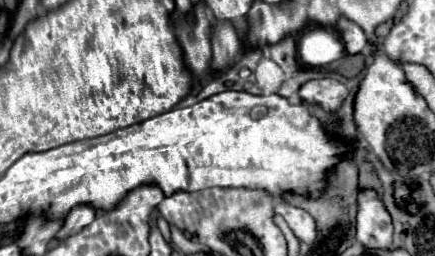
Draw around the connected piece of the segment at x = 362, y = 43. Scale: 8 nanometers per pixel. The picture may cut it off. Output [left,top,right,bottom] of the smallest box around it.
[339,19,367,55]

